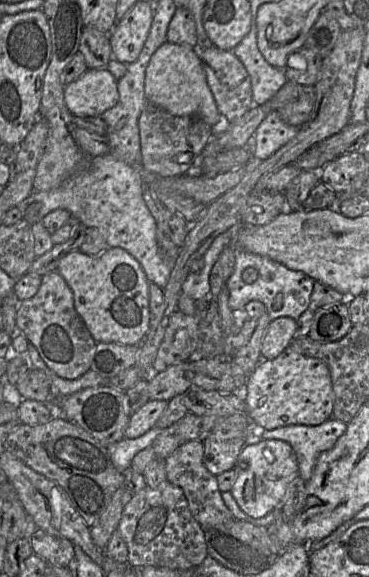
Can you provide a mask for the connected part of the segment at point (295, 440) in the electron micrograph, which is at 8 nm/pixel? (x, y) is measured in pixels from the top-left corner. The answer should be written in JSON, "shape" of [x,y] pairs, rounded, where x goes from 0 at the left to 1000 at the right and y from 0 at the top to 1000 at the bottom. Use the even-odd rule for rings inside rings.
{"shape":[[[908,726],[862,738],[789,737],[737,745],[686,735],[680,761],[753,761],[783,768],[802,787],[808,827],[835,835],[867,787],[897,778],[940,740],[940,733]]]}

